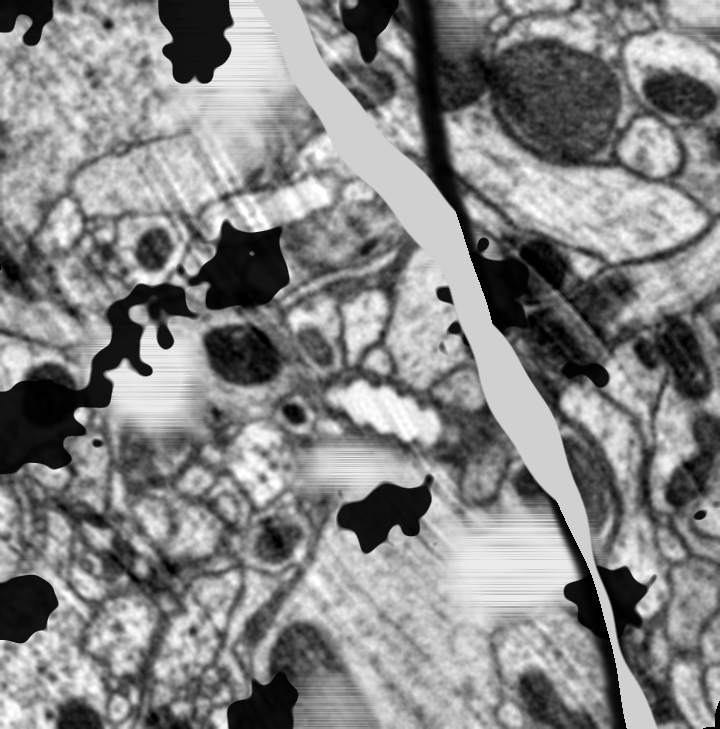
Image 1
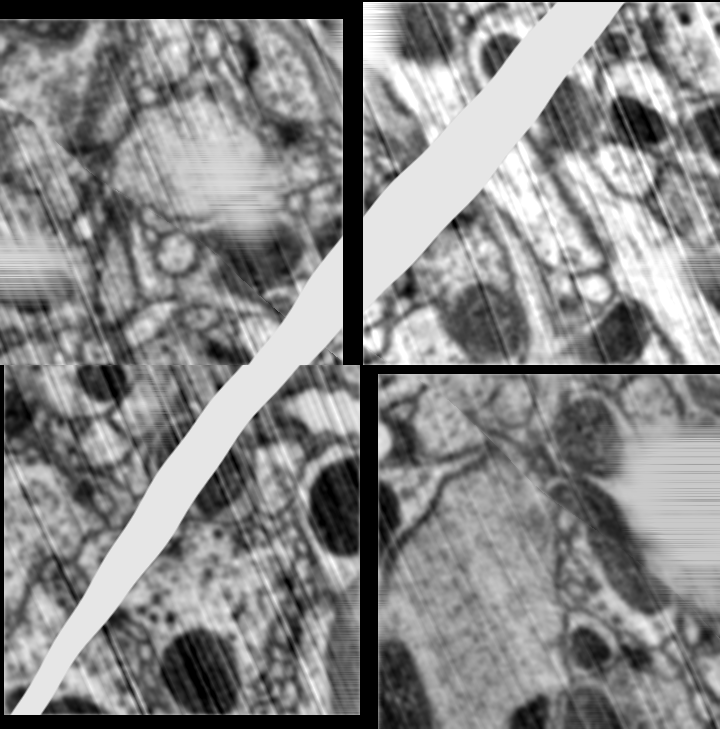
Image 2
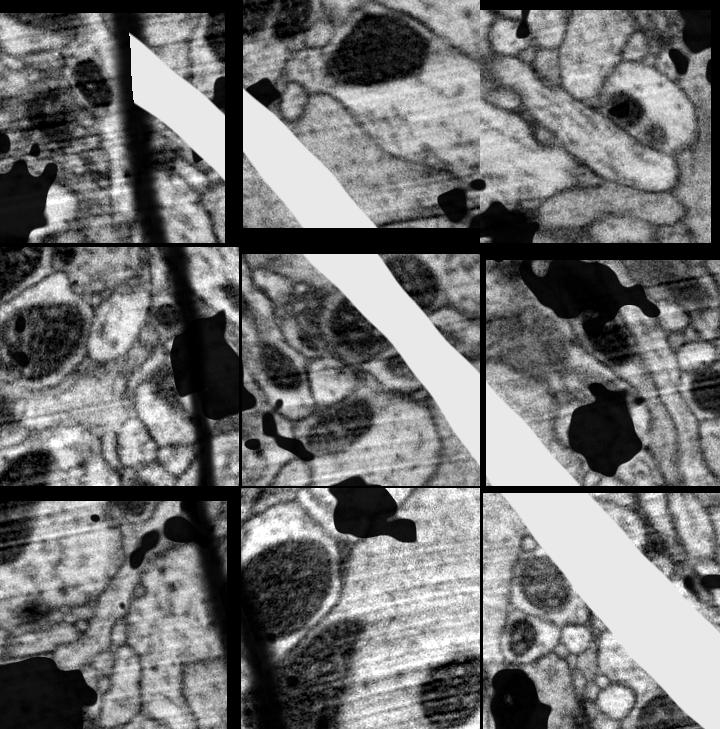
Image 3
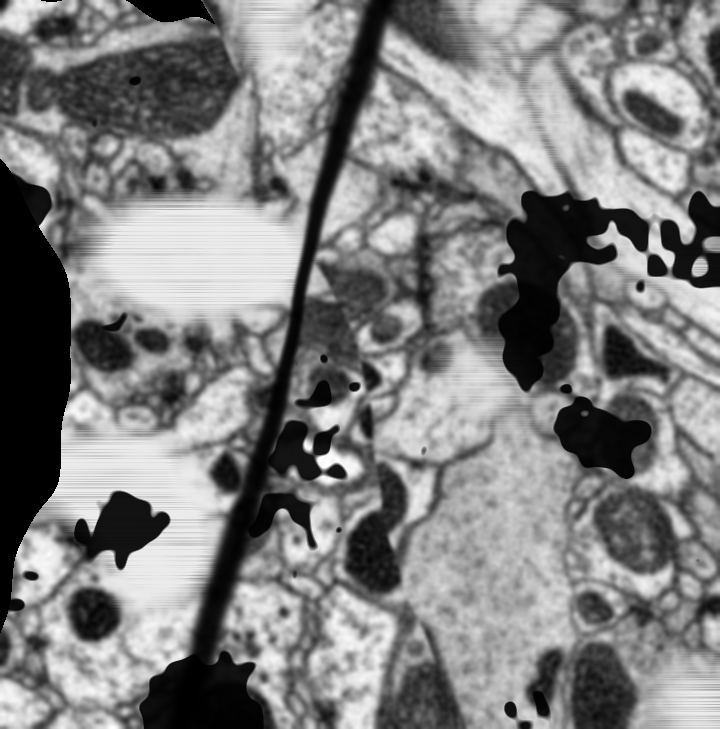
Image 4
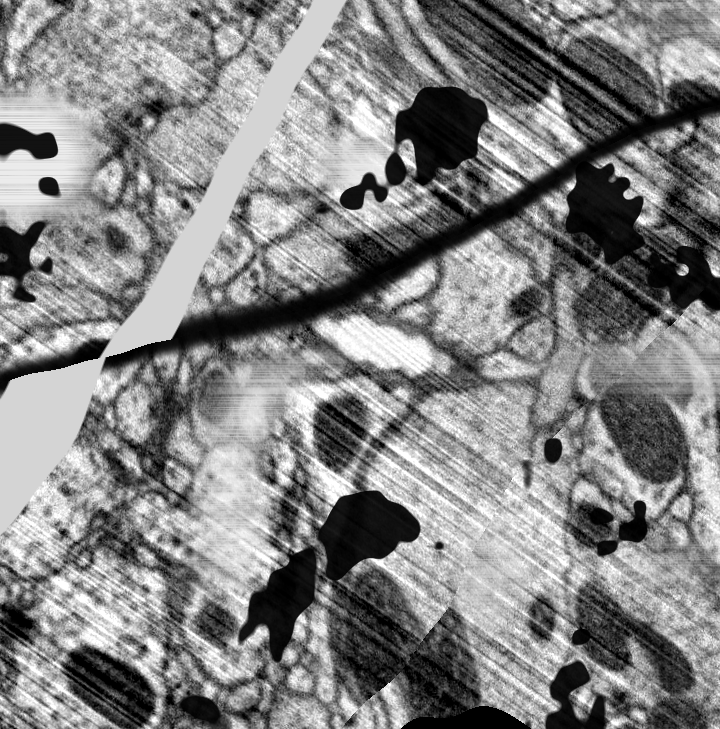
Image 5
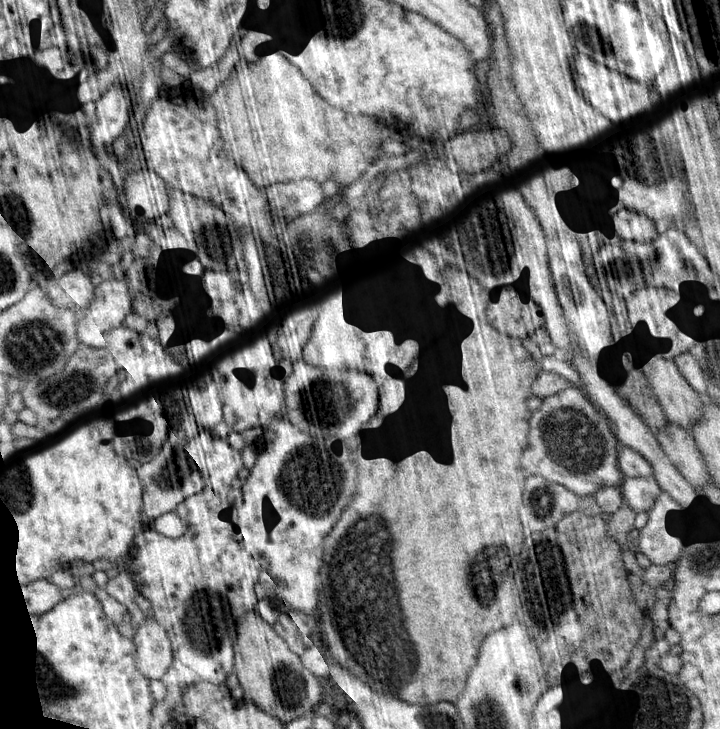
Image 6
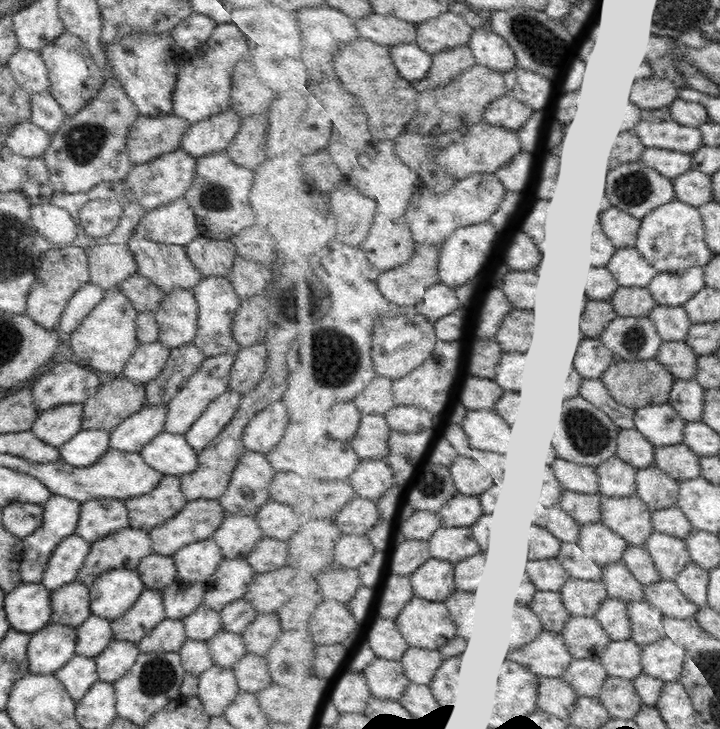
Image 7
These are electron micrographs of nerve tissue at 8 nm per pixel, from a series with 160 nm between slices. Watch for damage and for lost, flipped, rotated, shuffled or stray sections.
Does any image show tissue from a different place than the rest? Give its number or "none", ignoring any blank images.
7

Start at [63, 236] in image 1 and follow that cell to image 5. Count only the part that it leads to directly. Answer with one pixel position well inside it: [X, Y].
[107, 186]

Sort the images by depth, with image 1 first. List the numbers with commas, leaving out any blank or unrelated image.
1, 5, 2, 4, 6, 3

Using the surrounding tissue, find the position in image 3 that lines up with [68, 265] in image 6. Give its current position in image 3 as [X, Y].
[102, 299]

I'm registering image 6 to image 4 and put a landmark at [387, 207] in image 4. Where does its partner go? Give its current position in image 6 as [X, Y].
[360, 142]

